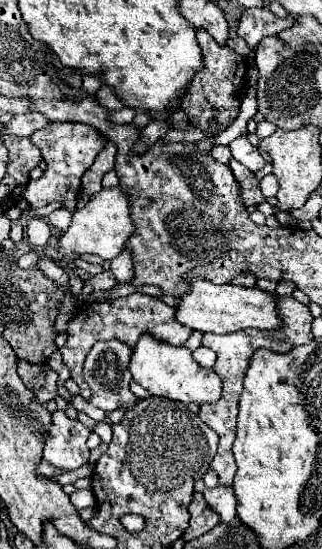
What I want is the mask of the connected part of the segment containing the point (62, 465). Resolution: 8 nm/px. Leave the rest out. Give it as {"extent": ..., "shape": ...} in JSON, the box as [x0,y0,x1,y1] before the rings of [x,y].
{"extent":[42,412,90,472],"shape":[[[64,412],[52,414],[52,424],[42,450],[42,460],[62,472],[74,472],[88,462],[86,446],[90,430],[80,420],[70,420]]]}

